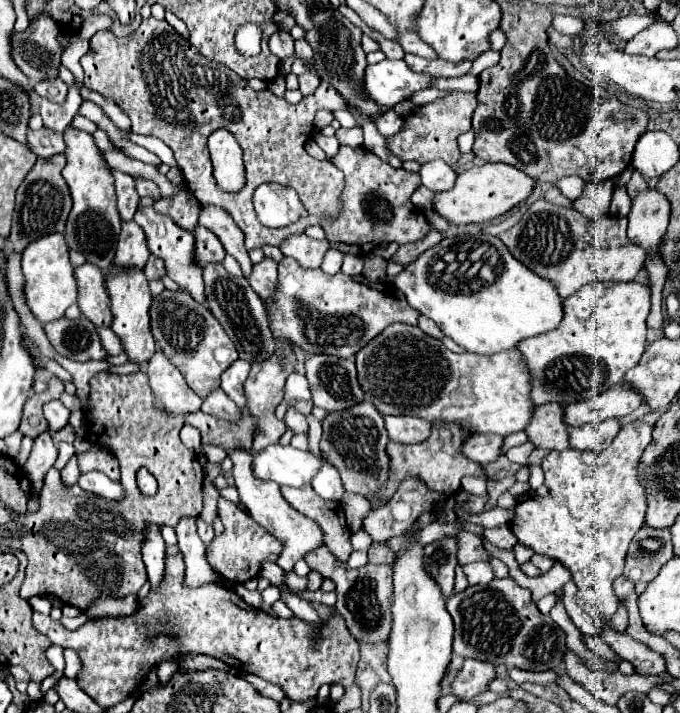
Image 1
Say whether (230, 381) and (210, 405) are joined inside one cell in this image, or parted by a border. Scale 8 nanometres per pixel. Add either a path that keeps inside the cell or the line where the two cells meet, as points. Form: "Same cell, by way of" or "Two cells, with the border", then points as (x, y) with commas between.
Two cells, with the border (220, 388), (223, 389), (226, 396), (229, 396), (229, 399), (239, 409), (244, 410)

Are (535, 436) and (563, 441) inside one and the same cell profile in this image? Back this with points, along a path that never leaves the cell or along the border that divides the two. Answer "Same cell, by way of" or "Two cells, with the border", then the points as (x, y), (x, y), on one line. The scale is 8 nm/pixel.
Same cell, by way of (549, 437)

